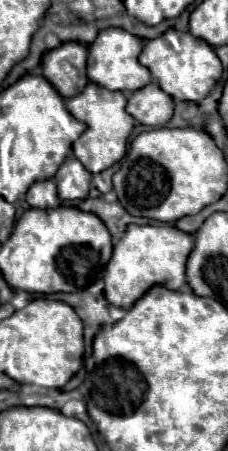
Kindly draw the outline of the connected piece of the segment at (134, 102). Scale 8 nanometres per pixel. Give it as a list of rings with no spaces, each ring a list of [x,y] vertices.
[[[150,82],[148,86],[130,94],[126,110],[144,126],[162,126],[172,118],[174,102],[166,92],[160,92],[156,82]]]

